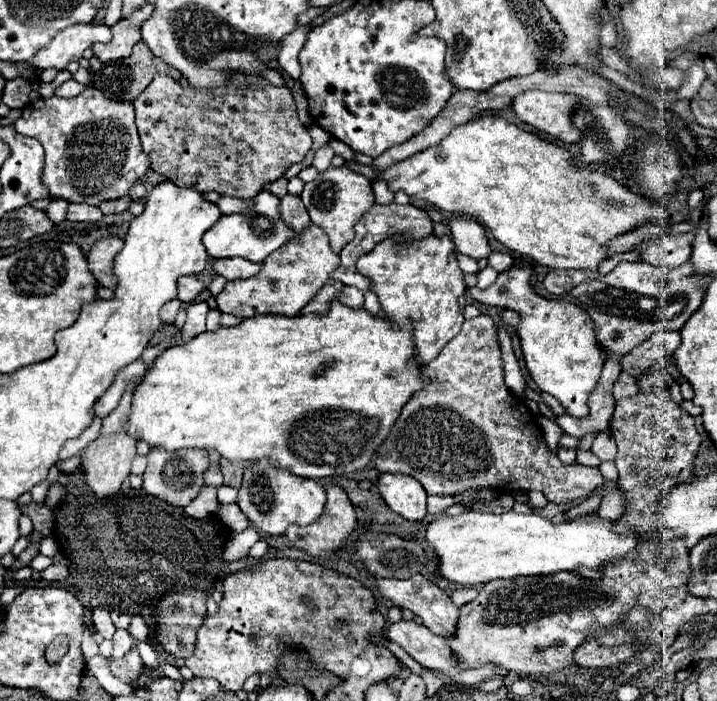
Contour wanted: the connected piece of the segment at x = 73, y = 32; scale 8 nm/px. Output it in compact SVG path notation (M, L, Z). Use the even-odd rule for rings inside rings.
M74 24L66 30L60 30L56 38L38 50L30 58L30 66L42 72L46 68L64 70L70 62L78 62L82 52L96 42L110 42L110 28L104 24Z

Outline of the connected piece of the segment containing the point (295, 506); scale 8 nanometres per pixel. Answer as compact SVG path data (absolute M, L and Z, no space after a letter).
M260 458L244 468L244 480L238 490L236 504L248 516L248 520L266 534L284 534L290 524L308 526L312 524L324 510L326 490L322 484L310 478L294 476L292 470L278 470Z

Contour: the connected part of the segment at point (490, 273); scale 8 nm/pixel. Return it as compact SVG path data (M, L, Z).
M486 266L486 268L480 270L480 274L478 274L478 288L488 288L488 286L492 286L492 284L496 282L496 278L498 278L498 272L496 272L492 266Z

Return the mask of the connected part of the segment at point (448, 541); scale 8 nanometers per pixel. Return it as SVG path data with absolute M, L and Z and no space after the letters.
M468 510L460 516L438 516L426 528L426 542L438 556L438 574L444 580L450 580L458 586L484 586L496 578L514 578L514 576L540 576L554 574L560 570L576 570L578 566L602 568L612 558L620 558L636 548L636 534L618 534L612 530L614 522L598 520L592 514L582 514L574 520L552 526L548 518L542 518L538 512L532 514L486 514L478 510Z

